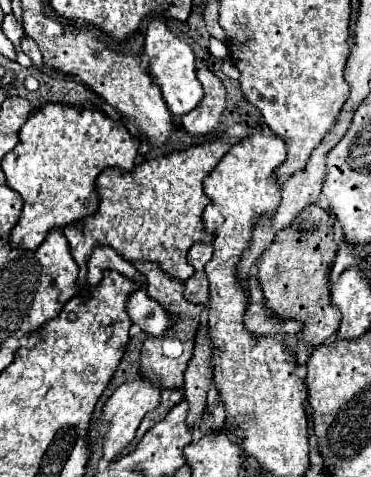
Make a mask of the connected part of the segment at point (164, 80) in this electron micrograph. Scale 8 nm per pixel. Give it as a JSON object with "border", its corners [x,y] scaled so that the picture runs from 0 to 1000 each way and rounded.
{"border":[[[412,40],[402,48],[396,73],[391,73],[391,115],[402,119],[402,157],[407,170],[434,187],[439,208],[456,224],[456,233],[472,245],[493,245],[499,237],[520,233],[542,208],[547,208],[547,182],[536,174],[536,166],[526,161],[531,140],[526,140],[526,115],[515,107],[515,99],[488,86],[482,78],[472,78],[429,40]]]}

